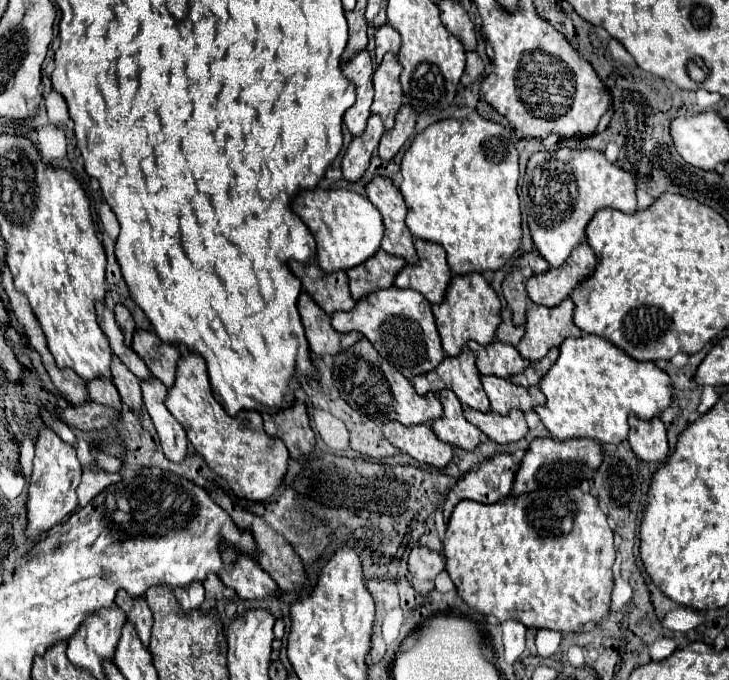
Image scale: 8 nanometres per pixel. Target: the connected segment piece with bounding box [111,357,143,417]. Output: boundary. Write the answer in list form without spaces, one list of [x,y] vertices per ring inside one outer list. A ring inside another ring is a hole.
[[[113,357],[111,373],[113,373],[113,385],[117,387],[117,391],[121,395],[121,401],[131,411],[135,411],[135,415],[141,417],[141,411],[143,411],[143,395],[141,395],[139,379],[117,357]]]

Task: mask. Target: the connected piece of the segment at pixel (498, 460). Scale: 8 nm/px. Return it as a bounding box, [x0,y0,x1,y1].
[443,455,519,521]

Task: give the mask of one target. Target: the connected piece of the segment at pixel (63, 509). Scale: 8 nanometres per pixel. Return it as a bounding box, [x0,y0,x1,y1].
[25,429,82,539]

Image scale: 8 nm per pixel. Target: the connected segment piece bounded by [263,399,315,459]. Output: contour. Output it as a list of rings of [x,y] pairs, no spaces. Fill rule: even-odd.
[[[297,399],[293,407],[275,415],[263,413],[263,419],[265,431],[271,437],[279,437],[287,445],[293,459],[301,459],[315,449],[315,433],[309,425],[307,409],[301,399]]]

